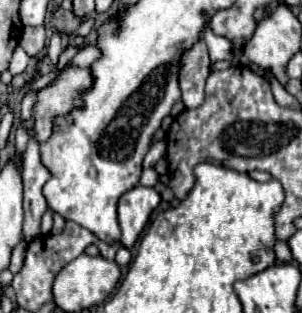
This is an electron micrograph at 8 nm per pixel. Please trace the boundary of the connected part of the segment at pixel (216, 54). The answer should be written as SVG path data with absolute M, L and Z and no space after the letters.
M209 27L203 31L203 41L209 47L209 59L211 65L223 59L233 59L233 49L231 49L231 41L227 41L225 37L217 37L215 33L209 31Z

